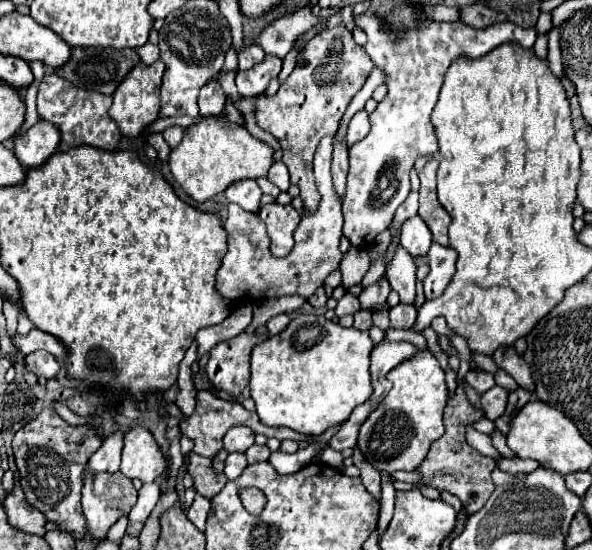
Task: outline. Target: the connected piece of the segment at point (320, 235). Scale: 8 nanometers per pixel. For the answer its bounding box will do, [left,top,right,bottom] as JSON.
[217,134,343,304]

